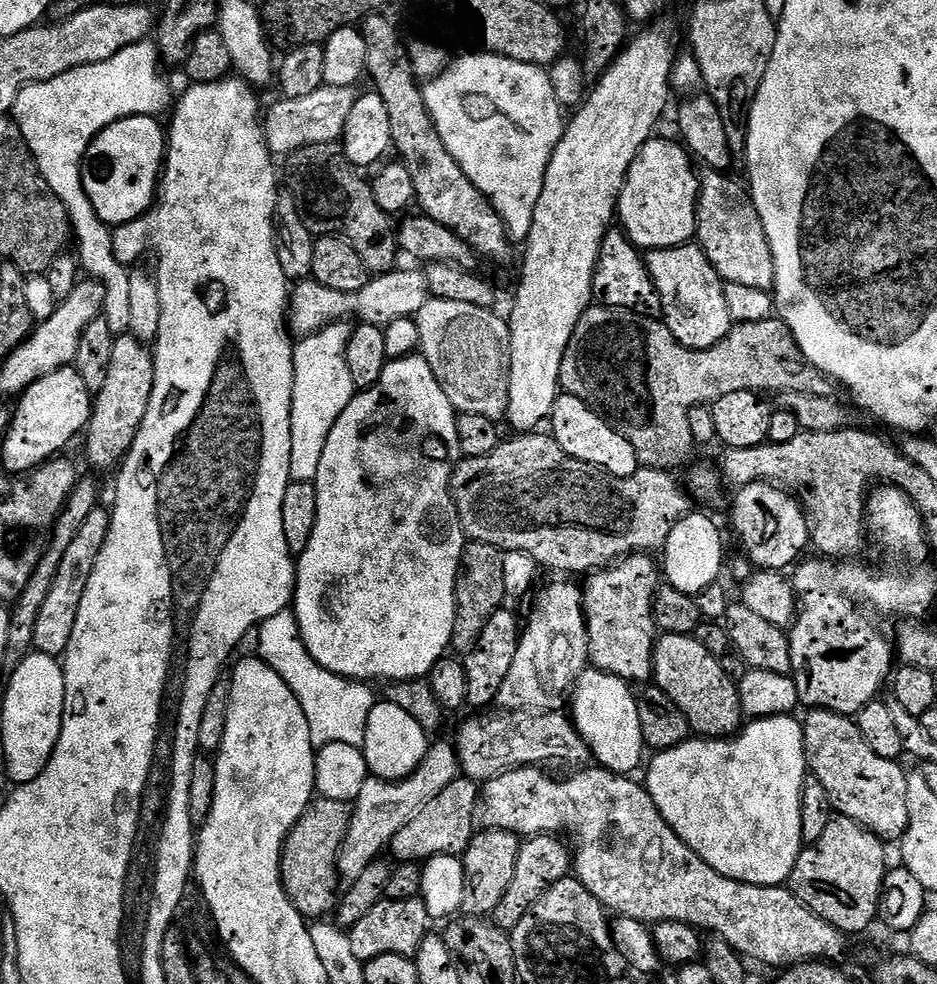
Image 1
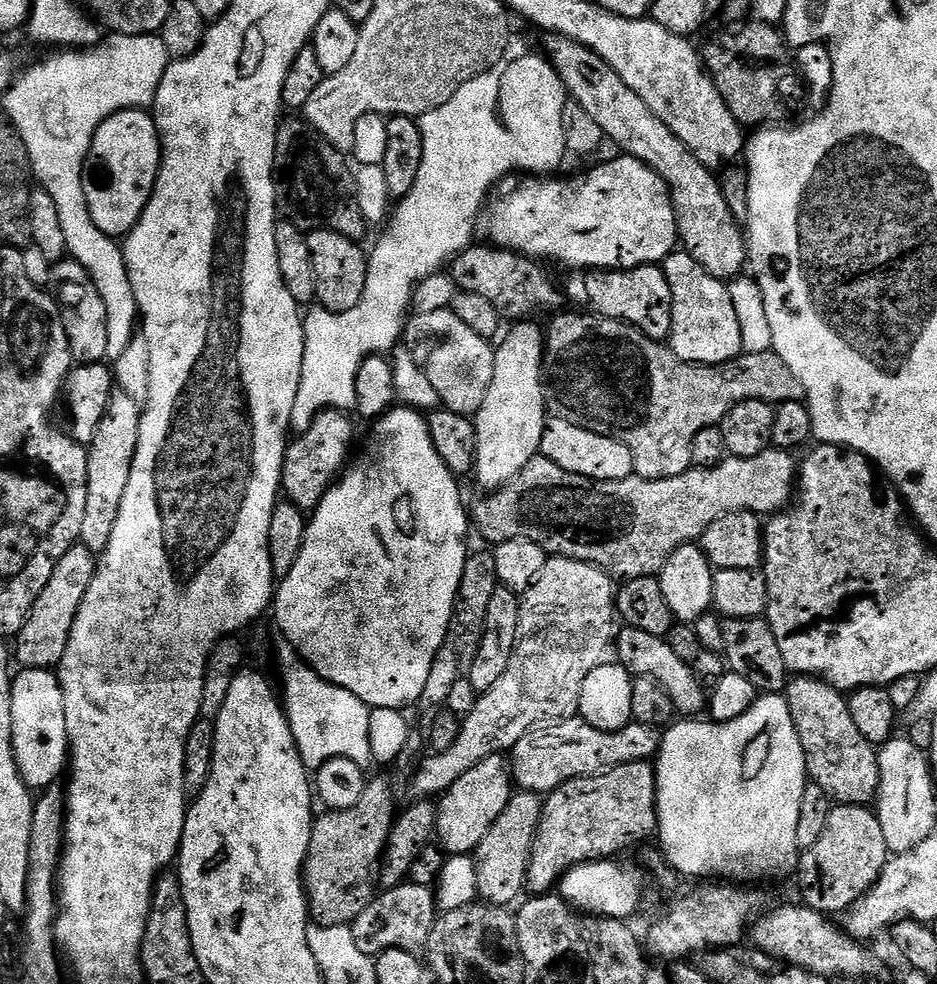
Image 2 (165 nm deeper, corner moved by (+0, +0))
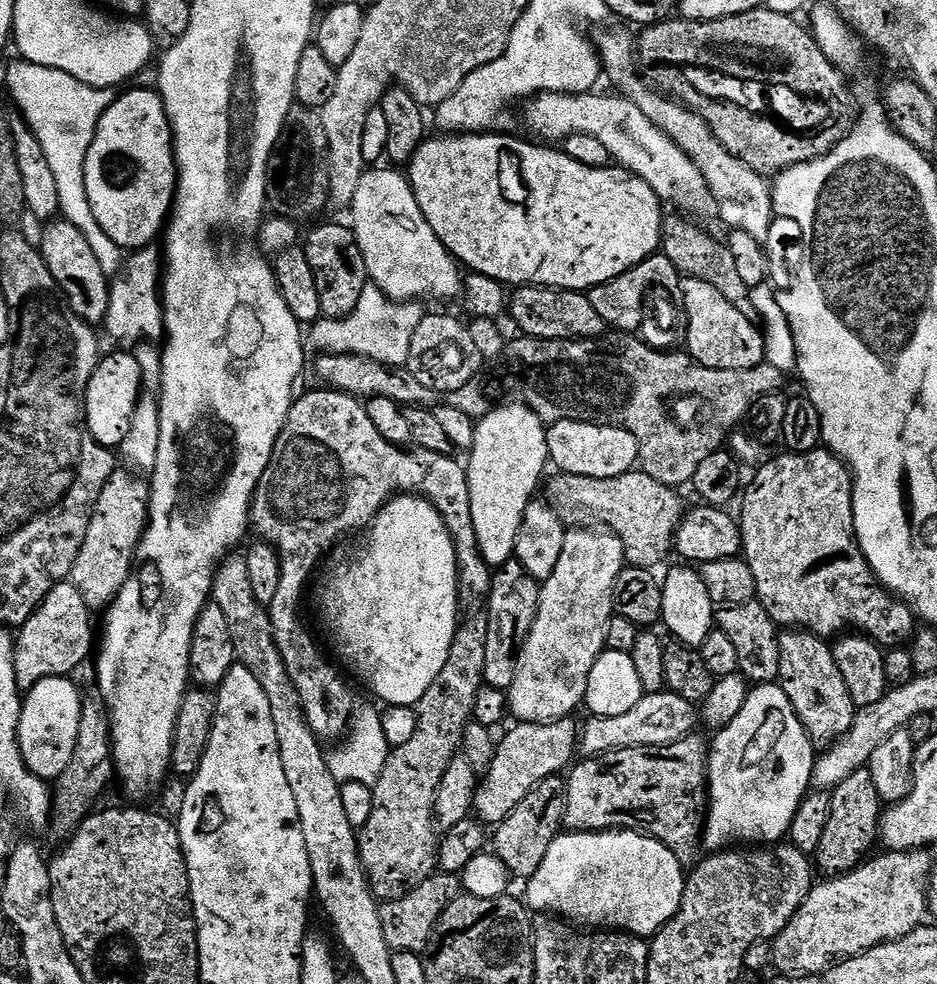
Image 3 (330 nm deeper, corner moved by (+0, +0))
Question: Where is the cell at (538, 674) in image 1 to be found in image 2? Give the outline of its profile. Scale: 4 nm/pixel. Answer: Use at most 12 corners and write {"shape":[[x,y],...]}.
{"shape":[[548,559],[506,674],[412,780],[447,792],[573,719],[618,628],[613,577]]}

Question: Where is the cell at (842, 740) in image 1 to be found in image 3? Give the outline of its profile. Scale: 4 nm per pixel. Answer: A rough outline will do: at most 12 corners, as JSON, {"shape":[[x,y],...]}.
{"shape":[[780,632],[778,683],[813,749],[858,711],[832,644]]}

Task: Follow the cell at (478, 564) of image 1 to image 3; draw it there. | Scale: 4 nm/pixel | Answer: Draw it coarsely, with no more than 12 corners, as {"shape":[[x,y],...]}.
{"shape":[[488,617],[454,634],[379,765],[360,861],[377,901],[437,871],[434,802],[484,683]]}

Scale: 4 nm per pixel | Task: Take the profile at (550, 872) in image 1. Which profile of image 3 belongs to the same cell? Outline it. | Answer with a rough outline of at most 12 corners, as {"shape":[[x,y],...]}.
{"shape":[[709,747],[581,759],[564,828],[652,836],[695,865]]}

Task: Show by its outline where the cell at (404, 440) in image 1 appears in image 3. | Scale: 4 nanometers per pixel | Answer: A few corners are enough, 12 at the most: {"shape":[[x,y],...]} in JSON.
{"shape":[[393,496],[314,592],[331,655],[415,706],[458,627],[436,507]]}

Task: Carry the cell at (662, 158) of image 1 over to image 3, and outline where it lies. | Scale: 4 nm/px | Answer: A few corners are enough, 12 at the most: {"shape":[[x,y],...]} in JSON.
{"shape":[[508,134],[407,165],[445,250],[505,286],[587,293],[661,251],[619,166]]}

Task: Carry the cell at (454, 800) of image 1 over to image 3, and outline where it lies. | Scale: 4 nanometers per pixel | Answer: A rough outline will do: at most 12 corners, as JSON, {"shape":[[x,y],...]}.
{"shape":[[517,723],[499,737],[474,812],[501,824],[578,752],[578,724]]}

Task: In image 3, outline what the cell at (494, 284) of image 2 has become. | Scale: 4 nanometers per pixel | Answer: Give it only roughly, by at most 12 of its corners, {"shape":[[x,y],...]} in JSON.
{"shape":[[520,286],[507,311],[525,336],[597,340],[583,292]]}

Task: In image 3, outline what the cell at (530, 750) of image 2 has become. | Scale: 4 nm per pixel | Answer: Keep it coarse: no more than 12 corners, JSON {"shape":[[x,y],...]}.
{"shape":[[649,692],[626,714],[588,718],[581,757],[693,735],[697,705]]}

